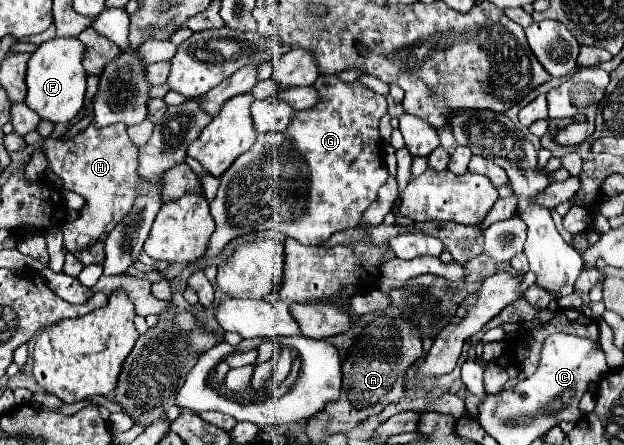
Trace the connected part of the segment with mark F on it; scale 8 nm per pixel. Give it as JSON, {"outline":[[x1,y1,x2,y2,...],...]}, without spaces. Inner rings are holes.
{"outline":[[56,37,52,41,42,43,28,61,26,71,26,105,32,107,40,115,40,119,48,119,52,123,68,123,74,119,84,105,86,91,86,71,82,67,84,45,76,37]]}

